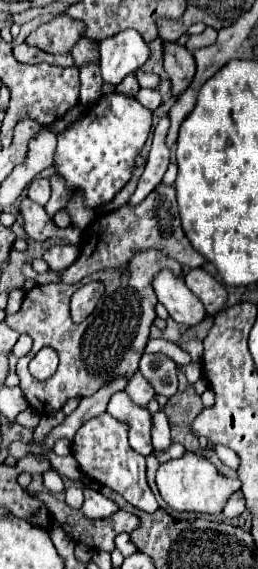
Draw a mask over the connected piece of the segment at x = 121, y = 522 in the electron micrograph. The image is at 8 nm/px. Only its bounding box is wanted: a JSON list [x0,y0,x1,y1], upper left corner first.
[33,492,139,552]

